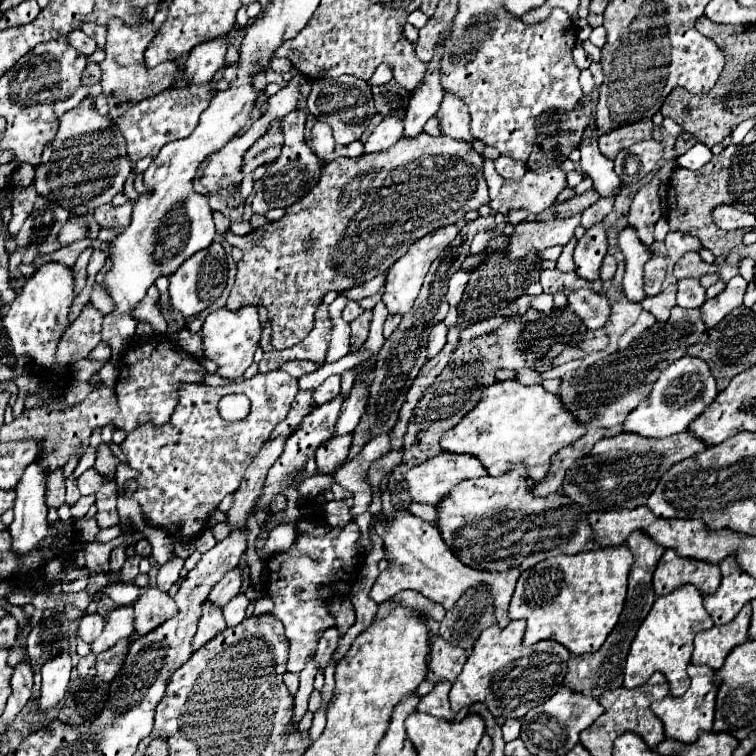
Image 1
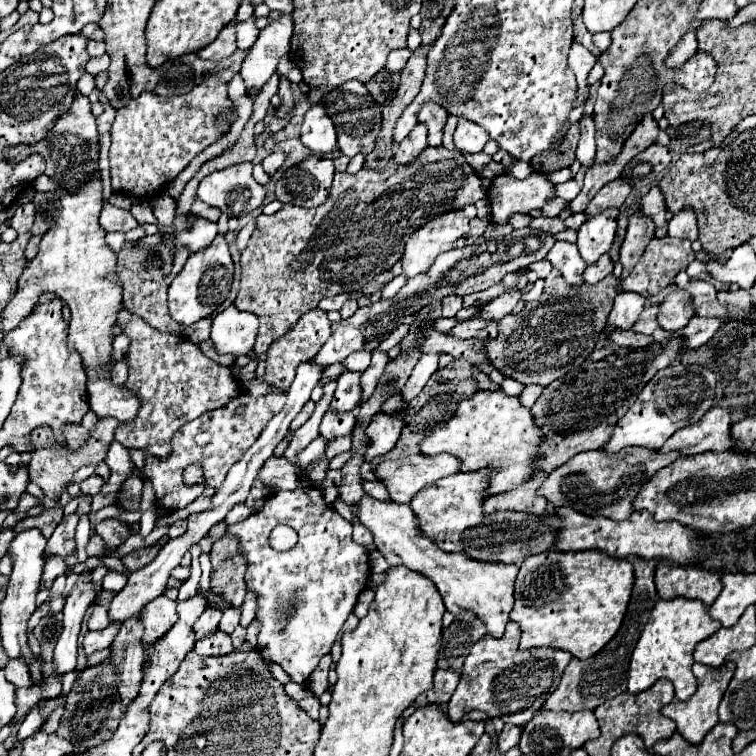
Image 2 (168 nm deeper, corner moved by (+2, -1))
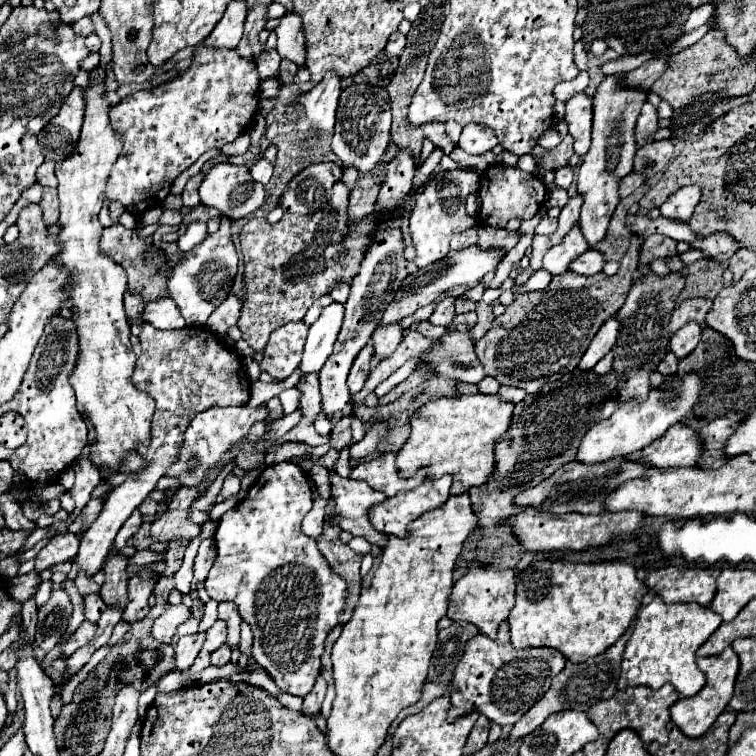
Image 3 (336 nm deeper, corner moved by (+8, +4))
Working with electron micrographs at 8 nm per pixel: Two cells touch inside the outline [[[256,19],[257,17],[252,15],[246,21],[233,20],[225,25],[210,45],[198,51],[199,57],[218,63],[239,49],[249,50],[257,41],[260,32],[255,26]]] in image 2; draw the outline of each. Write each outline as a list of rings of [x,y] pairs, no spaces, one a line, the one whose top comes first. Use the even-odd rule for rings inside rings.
[[[252,15],[246,21],[236,23],[238,50],[247,51],[257,41],[260,30],[255,26],[256,19],[257,17]]]
[[[233,20],[225,25],[210,45],[198,51],[199,57],[218,63],[233,55],[238,50],[236,23],[238,23],[237,20]]]

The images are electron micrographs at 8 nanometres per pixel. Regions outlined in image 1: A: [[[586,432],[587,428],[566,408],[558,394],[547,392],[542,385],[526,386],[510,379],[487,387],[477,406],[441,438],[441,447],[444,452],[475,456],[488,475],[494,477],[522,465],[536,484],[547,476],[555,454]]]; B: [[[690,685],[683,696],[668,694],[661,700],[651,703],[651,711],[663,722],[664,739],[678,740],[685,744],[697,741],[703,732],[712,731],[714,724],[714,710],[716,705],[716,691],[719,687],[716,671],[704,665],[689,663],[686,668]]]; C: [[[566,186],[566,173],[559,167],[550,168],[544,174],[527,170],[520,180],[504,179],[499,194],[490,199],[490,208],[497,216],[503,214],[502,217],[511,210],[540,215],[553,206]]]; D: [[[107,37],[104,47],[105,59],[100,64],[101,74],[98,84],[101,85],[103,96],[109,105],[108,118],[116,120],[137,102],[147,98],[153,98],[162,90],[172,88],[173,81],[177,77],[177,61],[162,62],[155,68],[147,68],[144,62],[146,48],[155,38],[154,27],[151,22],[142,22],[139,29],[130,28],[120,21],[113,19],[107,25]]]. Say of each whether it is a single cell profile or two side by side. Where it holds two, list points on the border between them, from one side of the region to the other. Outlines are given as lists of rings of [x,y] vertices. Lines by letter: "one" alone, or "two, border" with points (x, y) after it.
A: one
B: one
C: one
D: one

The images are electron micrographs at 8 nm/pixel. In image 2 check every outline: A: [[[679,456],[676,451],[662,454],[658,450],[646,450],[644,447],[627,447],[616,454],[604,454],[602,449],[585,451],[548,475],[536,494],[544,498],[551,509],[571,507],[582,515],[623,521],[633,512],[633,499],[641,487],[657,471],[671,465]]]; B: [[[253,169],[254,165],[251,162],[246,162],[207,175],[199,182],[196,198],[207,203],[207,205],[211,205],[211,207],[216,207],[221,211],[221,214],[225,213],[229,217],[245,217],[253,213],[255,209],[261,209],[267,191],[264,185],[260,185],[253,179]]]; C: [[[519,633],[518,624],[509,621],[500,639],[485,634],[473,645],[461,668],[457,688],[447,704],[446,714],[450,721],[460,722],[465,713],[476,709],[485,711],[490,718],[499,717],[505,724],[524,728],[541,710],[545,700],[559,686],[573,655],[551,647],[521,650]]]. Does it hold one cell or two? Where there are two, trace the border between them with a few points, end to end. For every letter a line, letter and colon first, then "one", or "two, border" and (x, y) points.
A: one
B: one
C: one

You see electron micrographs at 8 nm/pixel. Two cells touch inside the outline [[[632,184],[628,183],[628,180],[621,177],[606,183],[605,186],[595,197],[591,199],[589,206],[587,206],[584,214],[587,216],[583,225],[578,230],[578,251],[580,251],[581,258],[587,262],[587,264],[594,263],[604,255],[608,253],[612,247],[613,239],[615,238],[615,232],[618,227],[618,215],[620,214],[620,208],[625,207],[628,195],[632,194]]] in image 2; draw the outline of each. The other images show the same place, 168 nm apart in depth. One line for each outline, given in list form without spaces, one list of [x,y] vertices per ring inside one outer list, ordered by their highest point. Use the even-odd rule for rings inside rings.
[[[621,177],[606,183],[595,194],[595,197],[591,199],[584,214],[586,216],[592,216],[608,208],[625,207],[628,195],[632,194],[632,190],[632,184],[629,184],[628,180],[622,179]]]
[[[608,208],[587,216],[578,230],[578,251],[587,264],[594,263],[612,247],[618,227],[620,208]]]

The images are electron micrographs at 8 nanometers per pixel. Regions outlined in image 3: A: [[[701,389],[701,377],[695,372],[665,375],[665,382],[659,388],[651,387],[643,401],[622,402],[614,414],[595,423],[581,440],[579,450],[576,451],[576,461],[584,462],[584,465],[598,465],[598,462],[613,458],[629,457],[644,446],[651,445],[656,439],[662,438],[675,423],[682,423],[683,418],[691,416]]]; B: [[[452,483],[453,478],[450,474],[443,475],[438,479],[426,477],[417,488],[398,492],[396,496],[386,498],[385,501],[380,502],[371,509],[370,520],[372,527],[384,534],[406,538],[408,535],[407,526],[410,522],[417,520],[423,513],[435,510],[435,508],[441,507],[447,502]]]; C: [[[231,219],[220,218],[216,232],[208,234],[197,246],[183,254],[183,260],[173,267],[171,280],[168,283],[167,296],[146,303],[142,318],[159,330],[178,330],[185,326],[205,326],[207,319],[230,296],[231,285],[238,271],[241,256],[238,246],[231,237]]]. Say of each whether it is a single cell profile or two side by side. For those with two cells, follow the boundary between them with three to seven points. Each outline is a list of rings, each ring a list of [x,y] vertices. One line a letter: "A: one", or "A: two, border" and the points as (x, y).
A: one
B: one
C: two, border (167, 296), (172, 299), (187, 325)

